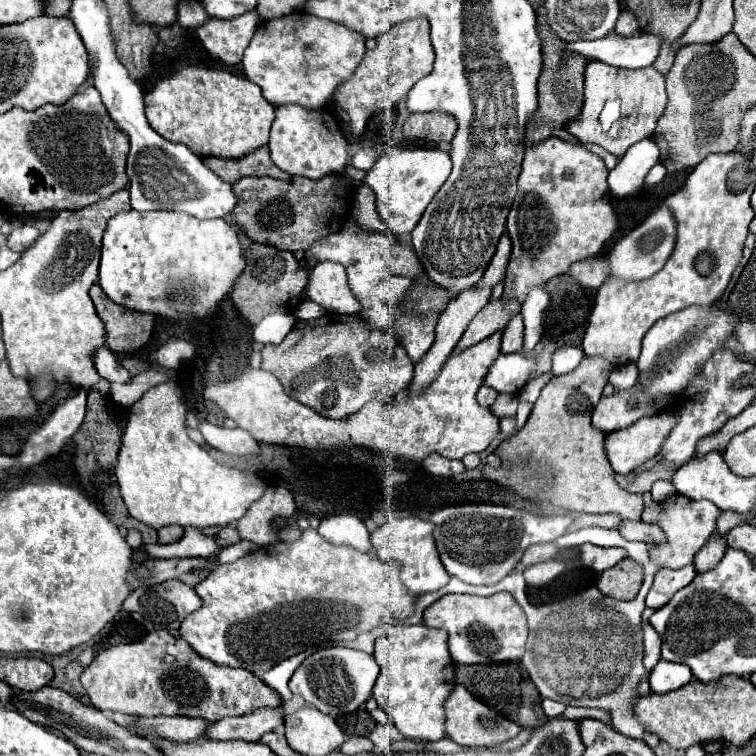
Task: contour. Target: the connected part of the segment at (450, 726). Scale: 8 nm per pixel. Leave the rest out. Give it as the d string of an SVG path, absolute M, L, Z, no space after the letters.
M458 684L452 694L448 696L448 700L444 702L444 710L446 710L446 736L464 746L464 748L492 748L498 746L510 738L514 738L520 732L520 726L510 722L508 718L496 714L494 710L490 710L486 704L482 704L476 696L472 696L462 684Z

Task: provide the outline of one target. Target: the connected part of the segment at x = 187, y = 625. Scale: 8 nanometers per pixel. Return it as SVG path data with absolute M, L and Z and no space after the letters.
M308 528L304 530L302 538L294 544L286 544L286 542L276 542L272 546L268 546L266 550L260 548L232 564L220 564L202 584L196 586L196 594L202 598L203 604L200 610L196 610L194 614L186 616L186 620L180 624L180 636L192 646L192 650L216 664L226 664L226 666L232 666L232 668L238 668L238 664L242 664L242 660L238 660L238 652L234 652L234 632L238 632L238 628L242 628L242 622L238 620L254 620L254 616L262 616L262 612L270 612L270 608L278 608L278 604L306 604L306 600L322 600L322 604L342 604L342 608L350 608L350 616L354 616L354 636L358 634L364 634L364 632L370 632L374 630L376 626L380 624L388 624L392 620L404 620L410 616L410 612L414 612L414 596L410 596L410 592L406 592L404 584L400 582L400 564L396 562L382 562L378 560L374 554L364 554L364 552L358 552L358 550L352 550L352 548L342 548L342 546L334 546L326 540L322 540L322 536L318 536L318 532L314 528Z

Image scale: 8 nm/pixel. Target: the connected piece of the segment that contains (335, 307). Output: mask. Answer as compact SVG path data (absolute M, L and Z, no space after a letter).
M318 262L310 270L306 298L336 314L356 314L362 308L348 286L344 266L338 262Z

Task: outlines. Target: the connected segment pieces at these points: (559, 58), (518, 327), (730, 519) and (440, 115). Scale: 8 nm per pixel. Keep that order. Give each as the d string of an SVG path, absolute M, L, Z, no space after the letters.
M538 10L538 30L544 38L544 70L538 80L538 112L534 112L534 120L530 120L530 128L526 128L526 146L538 144L552 136L556 126L566 126L578 118L584 104L584 70L588 60L582 56L570 56L564 52L564 42L550 32L546 24L546 10Z
M518 314L518 316L514 316L514 320L510 320L510 324L504 328L500 350L502 350L504 354L520 352L520 350L522 350L522 342L524 342L524 322L522 322L522 316Z
M724 512L720 518L718 518L718 532L724 536L726 532L730 532L734 526L740 526L746 522L746 516L738 516L736 512Z
M446 112L410 114L404 122L404 136L408 140L450 142L456 134L456 120Z

